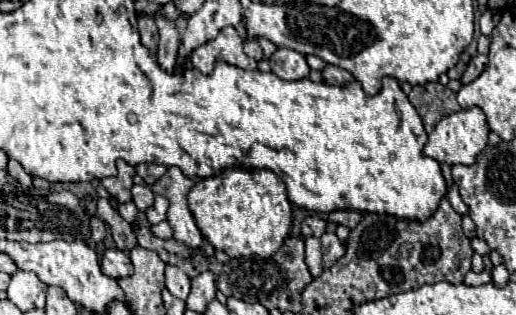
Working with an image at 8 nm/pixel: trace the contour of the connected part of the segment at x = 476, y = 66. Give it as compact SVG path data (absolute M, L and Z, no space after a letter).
M477 54L471 62L469 62L469 66L467 66L467 70L463 72L463 78L461 78L461 84L469 84L469 82L473 82L483 70L487 68L487 56L481 56L481 54Z

